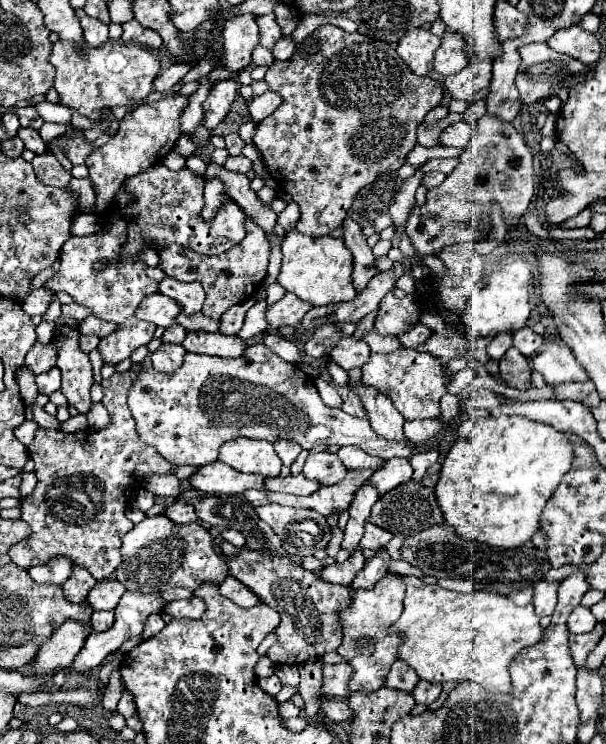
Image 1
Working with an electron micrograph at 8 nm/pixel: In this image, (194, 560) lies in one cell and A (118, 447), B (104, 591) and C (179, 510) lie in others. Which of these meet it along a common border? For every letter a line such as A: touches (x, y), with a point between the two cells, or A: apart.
A: touches (120, 547)
B: touches (120, 582)
C: touches (178, 524)

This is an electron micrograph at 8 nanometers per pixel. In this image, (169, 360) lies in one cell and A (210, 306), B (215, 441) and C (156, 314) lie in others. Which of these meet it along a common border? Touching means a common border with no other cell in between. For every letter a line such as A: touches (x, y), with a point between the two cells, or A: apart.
A: apart
B: touches (172, 371)
C: apart

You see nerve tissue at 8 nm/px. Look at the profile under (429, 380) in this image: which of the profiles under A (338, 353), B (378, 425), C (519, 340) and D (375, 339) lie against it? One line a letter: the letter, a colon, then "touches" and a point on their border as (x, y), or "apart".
A: touches (366, 361)
B: touches (387, 395)
C: apart
D: touches (385, 352)

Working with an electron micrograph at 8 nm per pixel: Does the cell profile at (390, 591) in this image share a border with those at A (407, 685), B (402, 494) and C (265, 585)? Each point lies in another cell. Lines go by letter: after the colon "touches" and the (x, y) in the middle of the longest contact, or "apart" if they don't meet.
A: touches (389, 670)
B: apart
C: touches (340, 621)

